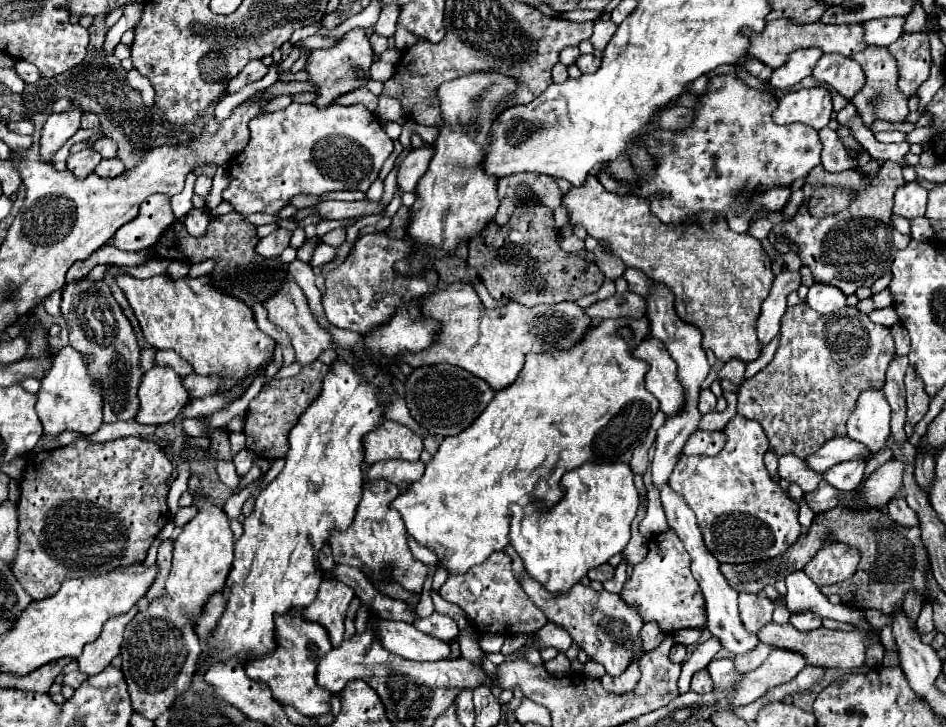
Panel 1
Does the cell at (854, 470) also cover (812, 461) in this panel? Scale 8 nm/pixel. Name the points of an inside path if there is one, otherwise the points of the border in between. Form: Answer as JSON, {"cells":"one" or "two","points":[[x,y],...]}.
{"cells":"two","points":[[823,474],[824,471],[827,471],[828,469],[831,469],[834,465],[838,465],[838,463],[843,463],[844,461],[863,459],[866,460]]}

